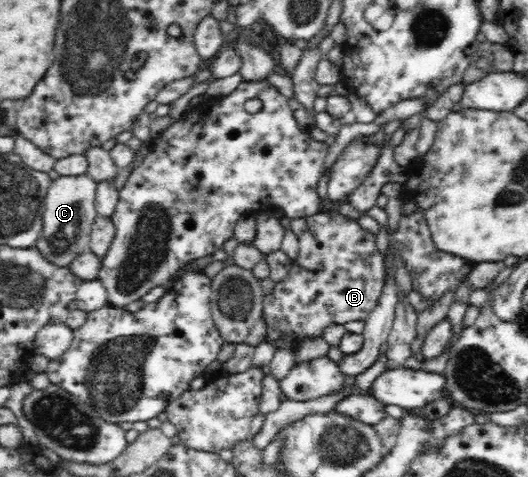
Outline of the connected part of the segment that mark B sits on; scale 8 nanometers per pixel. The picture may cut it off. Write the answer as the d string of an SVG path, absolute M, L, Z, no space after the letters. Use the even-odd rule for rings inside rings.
M323 208L322 211L316 213L315 215L302 217L299 219L292 219L288 229L294 232L298 238L300 252L292 262L292 267L290 267L287 276L282 281L275 283L272 293L265 295L263 317L268 331L265 335L265 341L269 341L275 349L278 347L285 347L290 351L295 351L300 344L300 341L308 339L308 337L322 337L322 331L324 331L326 327L334 325L334 323L344 325L344 323L351 321L365 321L368 319L370 313L377 306L378 299L380 299L380 294L383 289L385 267L383 266L384 256L381 255L380 251L378 251L376 247L377 235L364 231L357 221L348 219L342 216L339 212L329 211Z

